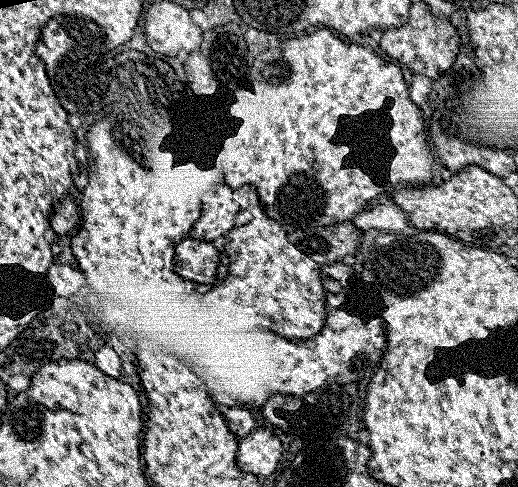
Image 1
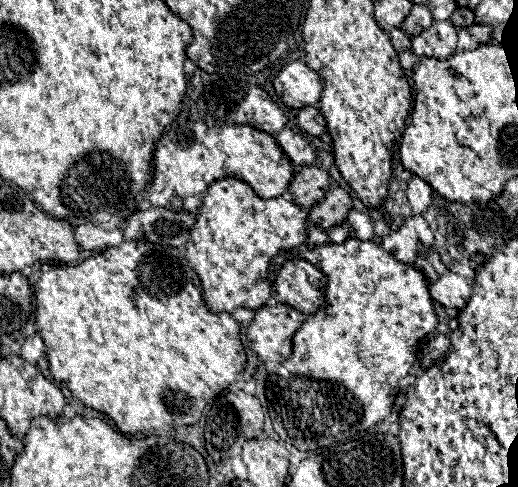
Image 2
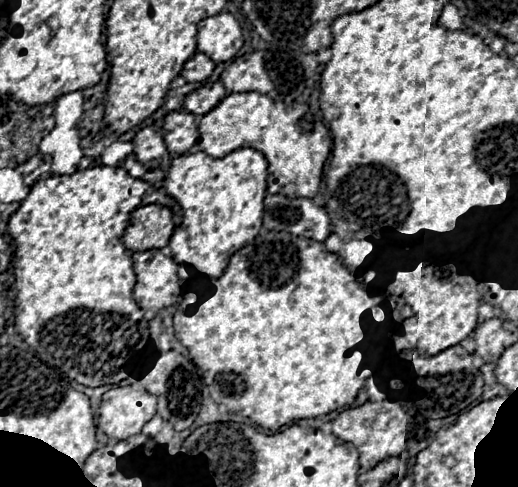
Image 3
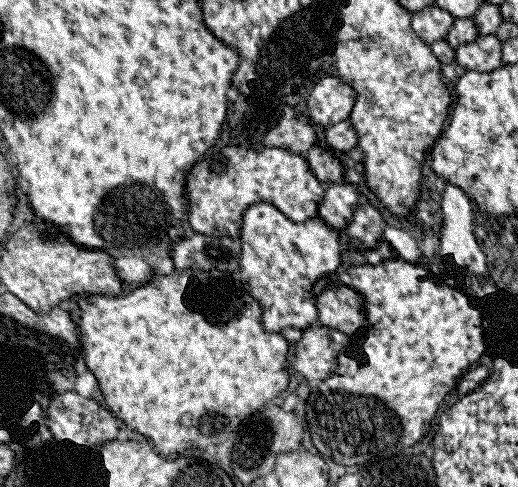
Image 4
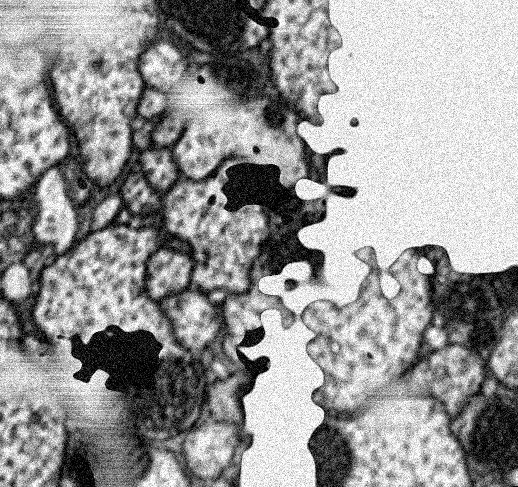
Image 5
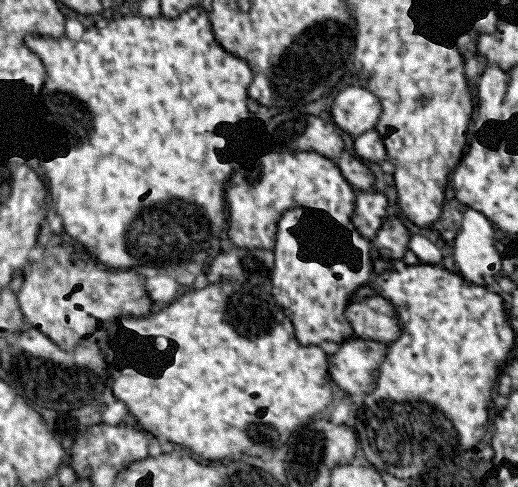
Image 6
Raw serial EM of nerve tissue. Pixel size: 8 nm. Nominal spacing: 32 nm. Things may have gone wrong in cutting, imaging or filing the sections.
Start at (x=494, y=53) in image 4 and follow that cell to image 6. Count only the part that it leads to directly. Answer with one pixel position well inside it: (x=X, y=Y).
(x=507, y=47)

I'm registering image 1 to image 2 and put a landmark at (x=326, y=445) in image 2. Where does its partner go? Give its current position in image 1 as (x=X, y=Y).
(x=106, y=60)

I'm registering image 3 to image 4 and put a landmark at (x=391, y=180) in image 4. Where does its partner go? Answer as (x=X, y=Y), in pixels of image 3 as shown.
(x=136, y=99)

